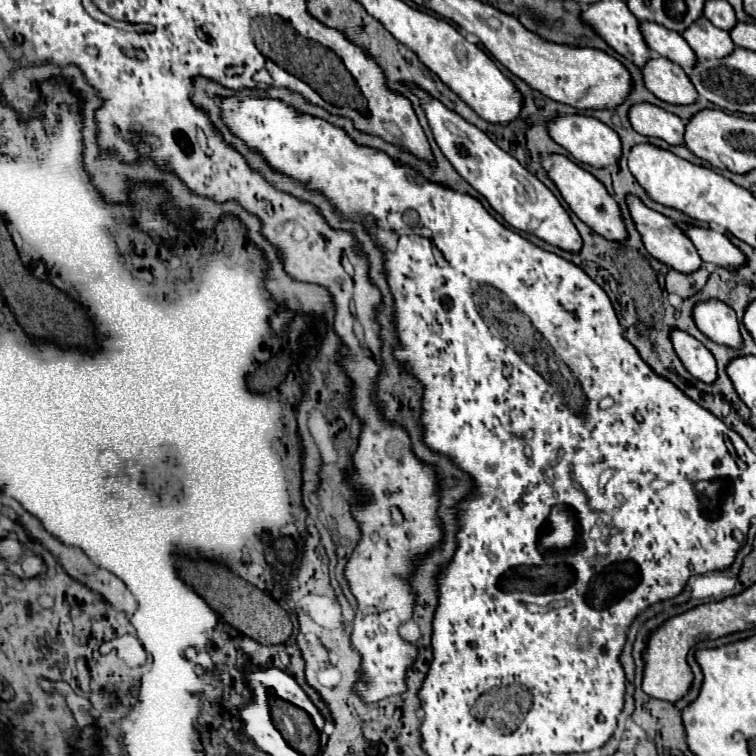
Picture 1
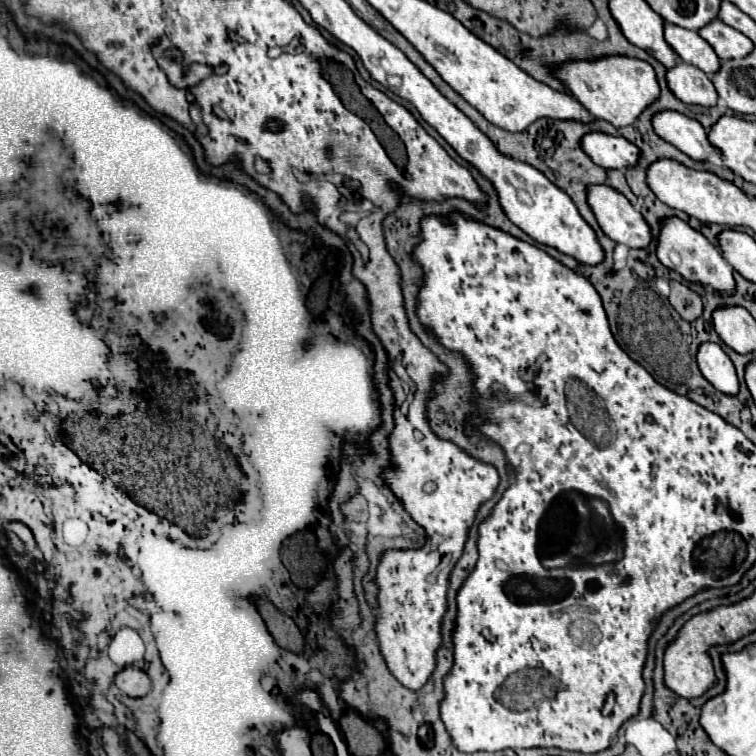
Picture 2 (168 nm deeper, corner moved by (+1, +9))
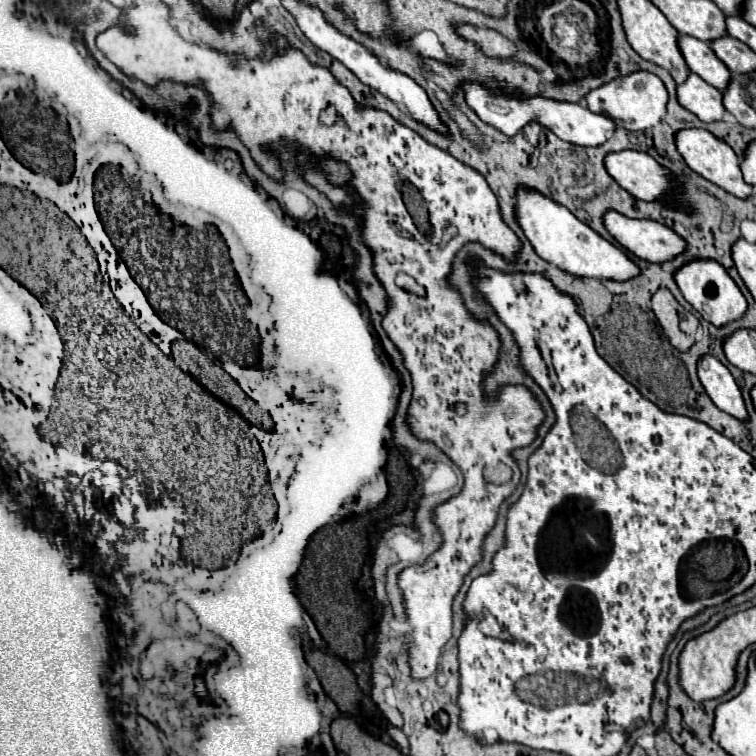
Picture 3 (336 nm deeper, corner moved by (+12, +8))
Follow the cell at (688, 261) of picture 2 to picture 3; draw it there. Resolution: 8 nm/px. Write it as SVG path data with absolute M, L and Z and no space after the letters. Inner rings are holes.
M694 259L688 265L682 265L678 271L674 271L674 281L680 287L684 299L710 323L716 327L740 317L746 311L746 299L738 285L730 279L730 275L716 263L714 259Z

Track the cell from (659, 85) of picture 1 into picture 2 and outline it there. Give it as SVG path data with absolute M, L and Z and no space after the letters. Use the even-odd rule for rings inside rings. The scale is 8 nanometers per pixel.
M679 62L675 68L667 70L667 84L671 92L685 104L697 104L705 108L717 104L719 96L709 76L687 62Z

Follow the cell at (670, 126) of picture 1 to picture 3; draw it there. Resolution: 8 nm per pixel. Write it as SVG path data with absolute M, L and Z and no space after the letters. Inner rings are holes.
M684 129L684 131L676 131L674 133L674 145L678 149L678 153L684 157L686 165L696 171L698 175L702 175L704 179L716 183L718 187L726 189L728 193L736 195L736 197L748 197L752 187L744 183L742 173L738 169L738 157L736 153L720 139L716 139L712 133L708 133L706 129Z

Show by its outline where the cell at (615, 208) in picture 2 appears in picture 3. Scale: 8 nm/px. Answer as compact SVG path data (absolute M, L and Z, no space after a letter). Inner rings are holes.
M608 209L604 227L626 251L644 261L662 263L684 251L684 241L672 229L652 219L630 219Z

